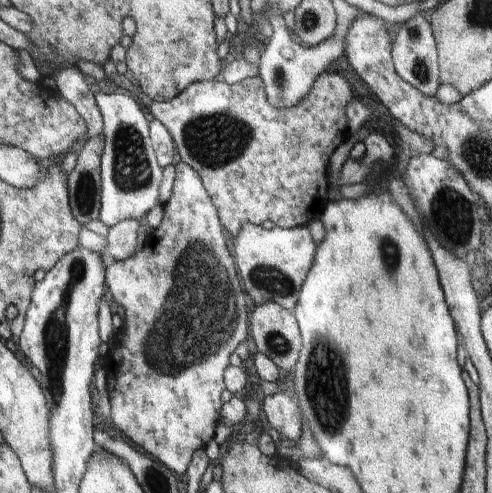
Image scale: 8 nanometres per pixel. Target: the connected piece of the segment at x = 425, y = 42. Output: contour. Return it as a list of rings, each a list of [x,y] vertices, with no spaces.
[[[421,16],[407,20],[395,34],[395,40],[391,44],[391,58],[393,58],[393,68],[401,80],[405,80],[407,84],[411,84],[415,90],[419,90],[429,98],[435,96],[439,88],[439,64],[437,64],[437,46],[431,32],[431,24],[427,24]]]

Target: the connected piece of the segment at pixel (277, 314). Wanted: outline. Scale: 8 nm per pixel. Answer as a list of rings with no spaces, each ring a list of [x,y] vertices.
[[[279,304],[255,306],[253,310],[249,310],[249,334],[257,346],[257,352],[267,356],[277,368],[285,372],[293,368],[293,364],[297,362],[299,350],[301,350],[299,348],[301,334],[299,334],[299,326],[295,324],[295,316],[289,310],[281,308]]]

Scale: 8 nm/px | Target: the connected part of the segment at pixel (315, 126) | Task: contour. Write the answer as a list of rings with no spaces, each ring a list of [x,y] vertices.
[[[325,72],[325,74],[321,74],[321,76],[315,80],[315,84],[313,84],[313,88],[309,90],[309,94],[307,94],[299,104],[295,104],[293,108],[287,108],[287,110],[273,108],[273,106],[267,102],[263,82],[261,82],[261,78],[257,78],[257,76],[255,76],[255,78],[245,78],[245,80],[241,80],[239,84],[233,84],[233,86],[221,82],[219,78],[209,80],[209,82],[197,82],[197,84],[187,86],[187,90],[183,90],[183,92],[181,92],[179,96],[175,96],[173,100],[167,100],[167,102],[147,102],[147,106],[149,106],[149,112],[153,114],[153,120],[161,122],[161,124],[167,128],[169,136],[173,138],[175,152],[177,152],[177,156],[181,158],[181,162],[187,164],[187,166],[191,166],[191,168],[197,172],[199,180],[203,182],[203,188],[205,188],[207,196],[211,198],[213,206],[217,208],[217,216],[219,216],[219,222],[221,222],[221,226],[225,228],[225,232],[227,232],[229,236],[235,236],[235,234],[239,232],[241,224],[261,226],[261,222],[269,220],[269,222],[275,224],[275,228],[291,230],[291,228],[303,228],[303,226],[311,224],[313,220],[319,220],[319,218],[321,218],[321,210],[323,210],[323,206],[327,204],[327,194],[329,194],[329,182],[327,182],[329,176],[327,176],[325,170],[327,170],[329,156],[333,154],[333,150],[335,150],[339,144],[343,144],[343,142],[347,140],[347,116],[345,116],[345,106],[347,106],[353,98],[355,98],[355,94],[351,92],[351,88],[349,88],[347,80],[343,78],[343,74]]]

